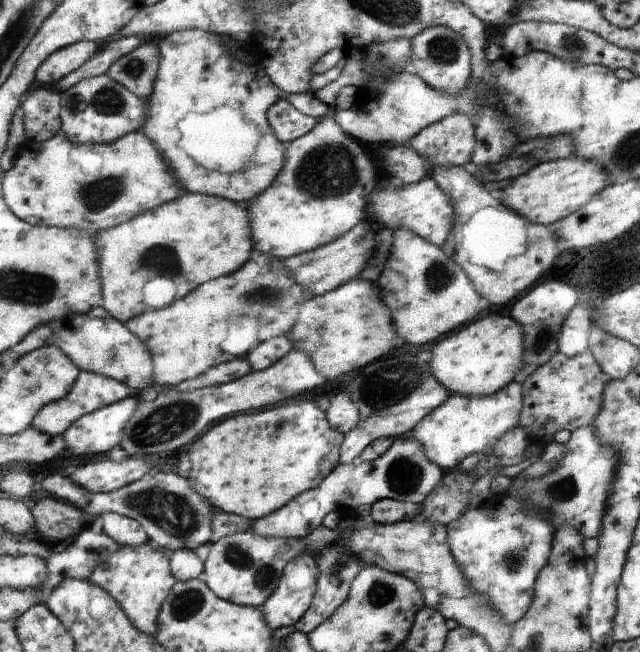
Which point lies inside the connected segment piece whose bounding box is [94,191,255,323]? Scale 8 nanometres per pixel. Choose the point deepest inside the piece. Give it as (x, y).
(198, 238)

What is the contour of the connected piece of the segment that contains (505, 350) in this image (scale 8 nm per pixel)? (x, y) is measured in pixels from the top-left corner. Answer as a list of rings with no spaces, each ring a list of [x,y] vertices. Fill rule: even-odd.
[[[488,314],[484,318],[478,318],[472,324],[464,326],[462,330],[450,334],[448,338],[436,342],[430,348],[430,354],[433,354],[434,378],[442,383],[442,386],[449,390],[449,394],[462,396],[492,396],[500,392],[505,386],[512,384],[514,376],[524,365],[525,354],[525,331],[524,327],[511,316],[502,318],[496,314]]]

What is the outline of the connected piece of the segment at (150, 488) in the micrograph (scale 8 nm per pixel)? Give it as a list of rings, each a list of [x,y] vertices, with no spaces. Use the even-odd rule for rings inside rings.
[[[148,473],[140,480],[109,493],[93,493],[84,490],[78,483],[65,474],[54,474],[44,478],[39,486],[48,494],[62,499],[82,510],[86,510],[93,518],[104,513],[116,513],[136,520],[149,535],[149,541],[153,541],[159,548],[167,550],[191,550],[207,545],[213,541],[213,517],[217,509],[194,490],[188,477],[182,477],[176,473]]]

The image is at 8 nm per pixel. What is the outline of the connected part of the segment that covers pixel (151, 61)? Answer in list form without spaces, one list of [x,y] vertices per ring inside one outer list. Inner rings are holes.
[[[152,42],[141,43],[136,50],[125,54],[110,65],[107,75],[133,91],[138,98],[153,96],[157,82],[158,48]]]

